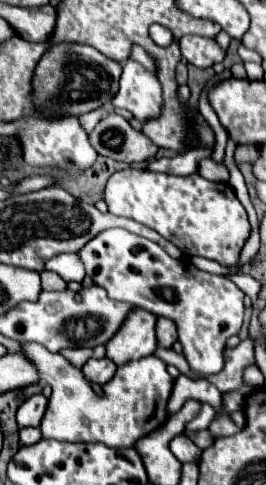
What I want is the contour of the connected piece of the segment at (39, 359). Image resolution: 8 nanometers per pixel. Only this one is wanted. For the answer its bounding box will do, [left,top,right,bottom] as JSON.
[22,343,174,447]

